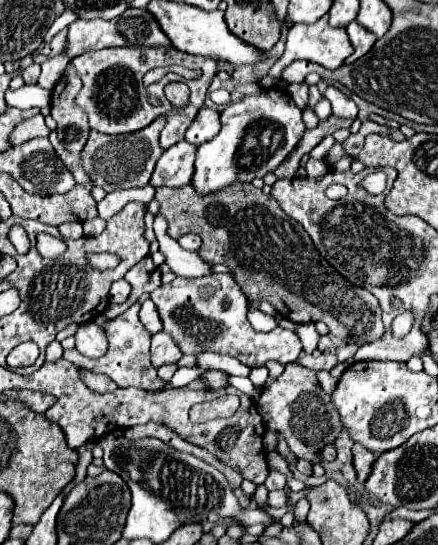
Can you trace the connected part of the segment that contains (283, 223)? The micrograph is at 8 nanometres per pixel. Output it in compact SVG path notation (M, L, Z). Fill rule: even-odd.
M234 183L232 187L224 187L224 191L206 197L196 195L190 185L178 189L160 187L156 189L154 199L160 203L158 215L168 221L168 235L200 235L200 257L230 267L252 309L264 299L294 323L324 321L334 337L348 339L348 343L364 345L382 335L384 327L376 297L336 273L318 253L302 225L290 219L272 197L250 183ZM204 205L208 205L208 231L204 227Z

